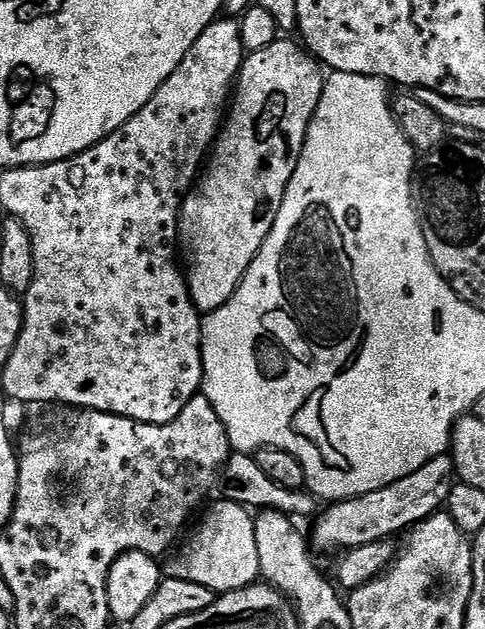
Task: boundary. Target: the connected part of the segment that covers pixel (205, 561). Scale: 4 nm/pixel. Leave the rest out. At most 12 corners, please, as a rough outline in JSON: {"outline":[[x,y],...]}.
{"outline":[[207,507],[169,578],[222,595],[260,578],[253,511]]}

